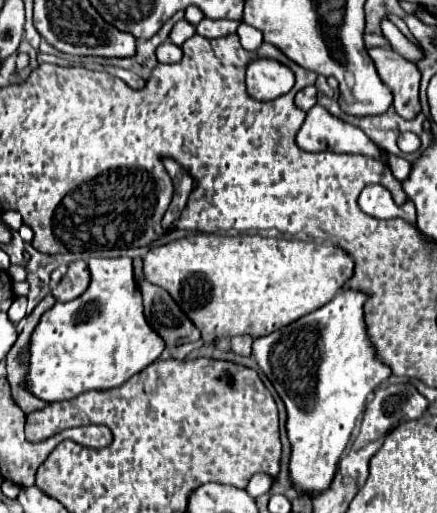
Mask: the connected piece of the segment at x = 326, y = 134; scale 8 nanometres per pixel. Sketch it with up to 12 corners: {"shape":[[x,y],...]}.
{"shape":[[307,111],[295,141],[303,151],[386,155],[359,127]]}

